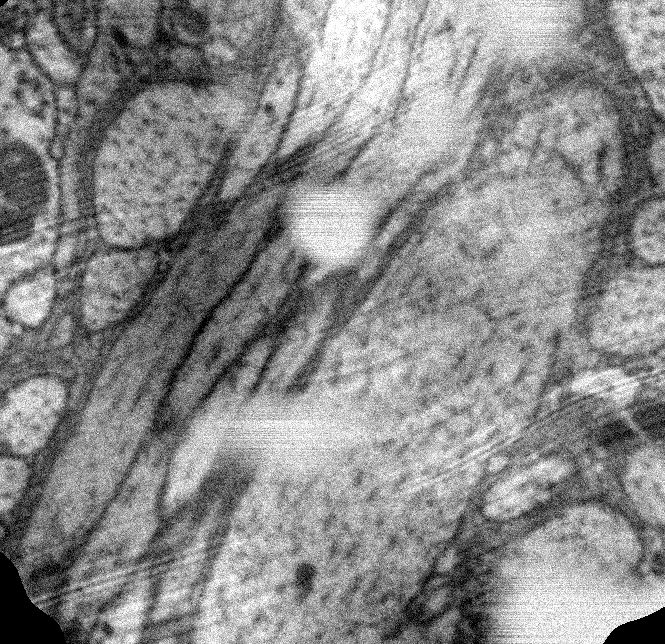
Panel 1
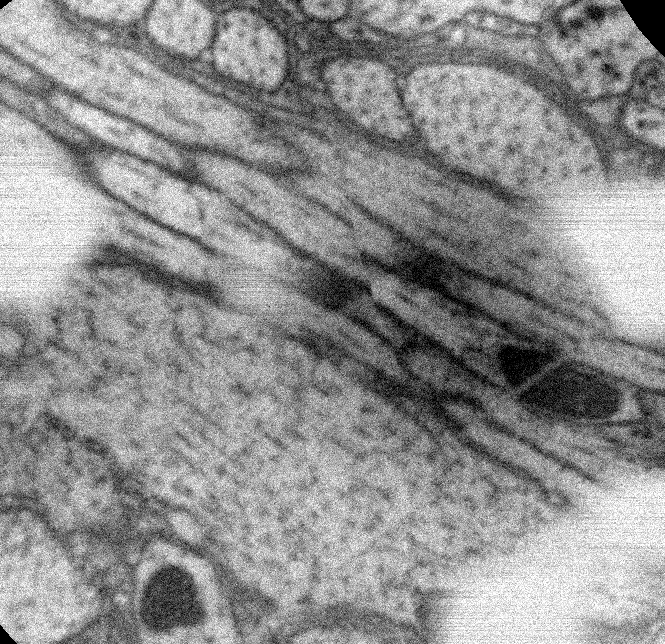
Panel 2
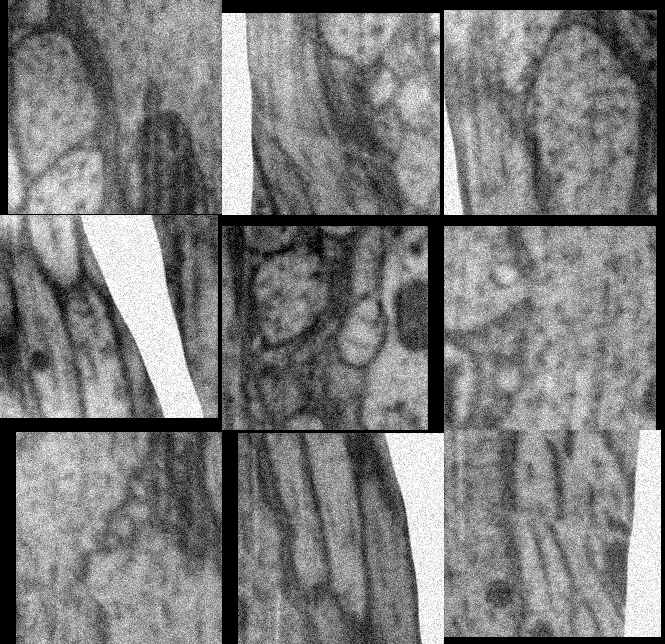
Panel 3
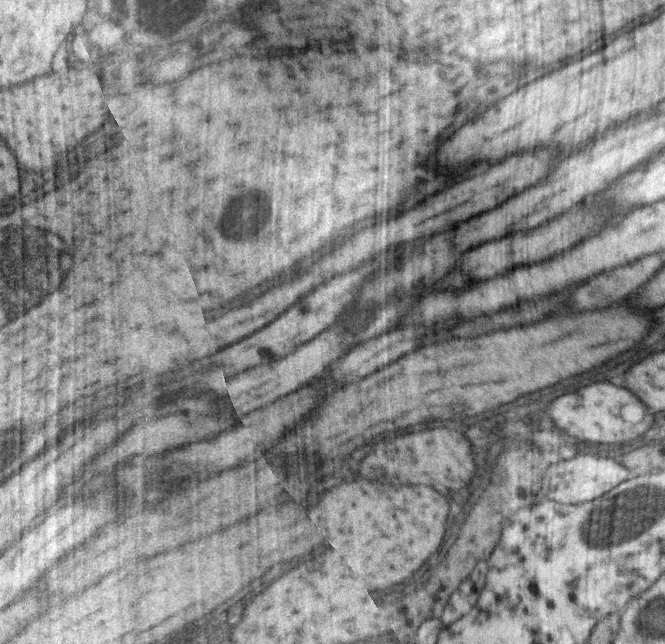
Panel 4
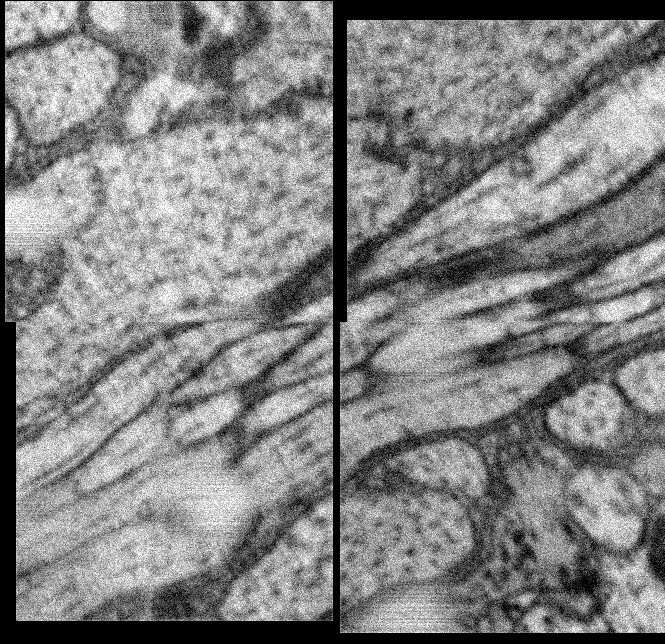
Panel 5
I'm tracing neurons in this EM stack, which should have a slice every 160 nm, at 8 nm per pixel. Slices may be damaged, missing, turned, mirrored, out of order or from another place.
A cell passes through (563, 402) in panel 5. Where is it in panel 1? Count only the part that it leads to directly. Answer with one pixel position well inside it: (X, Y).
(23, 422)

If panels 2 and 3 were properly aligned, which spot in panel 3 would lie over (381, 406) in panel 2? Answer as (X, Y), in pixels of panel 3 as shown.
(305, 643)

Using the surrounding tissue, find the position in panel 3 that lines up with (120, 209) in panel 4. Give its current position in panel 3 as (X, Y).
(136, 57)

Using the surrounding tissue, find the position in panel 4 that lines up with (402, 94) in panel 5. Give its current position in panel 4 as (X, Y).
(387, 32)

